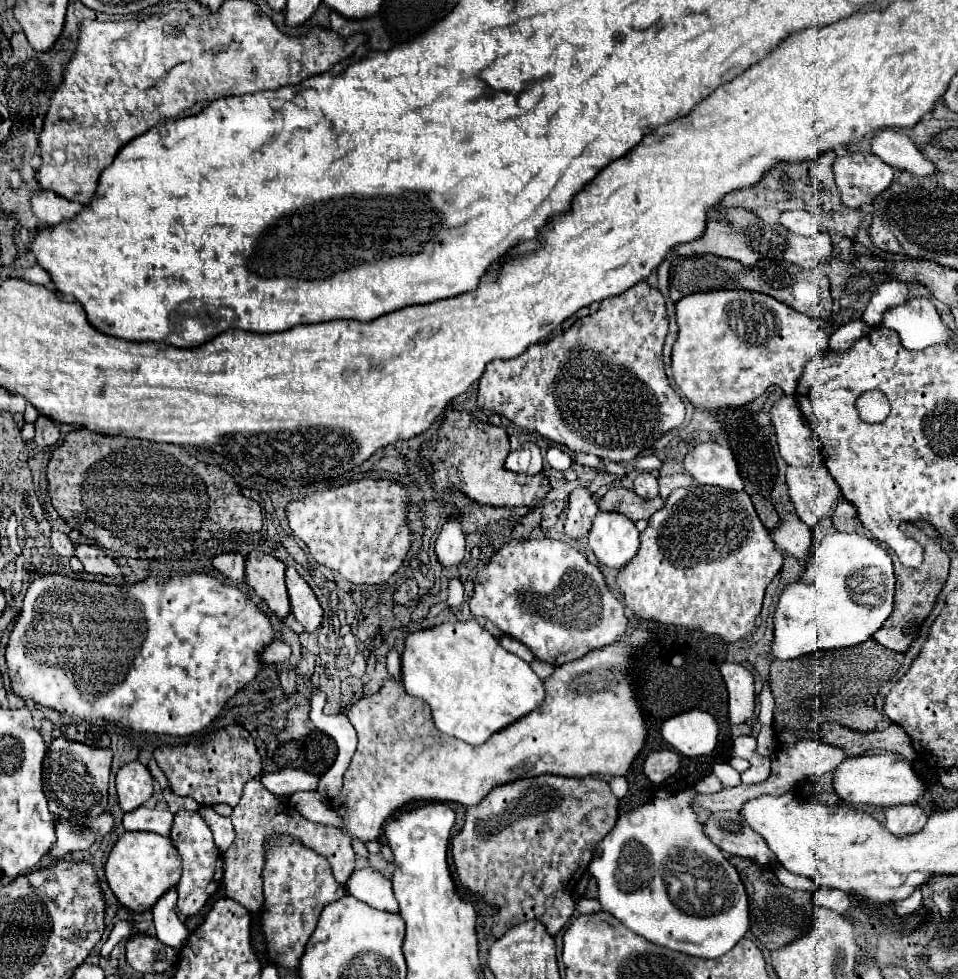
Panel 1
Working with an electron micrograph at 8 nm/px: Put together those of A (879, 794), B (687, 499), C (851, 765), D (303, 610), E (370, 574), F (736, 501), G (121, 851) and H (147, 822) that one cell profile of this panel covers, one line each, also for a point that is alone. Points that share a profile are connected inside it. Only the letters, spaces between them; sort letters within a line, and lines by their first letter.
A C
B F
D
E
G
H

